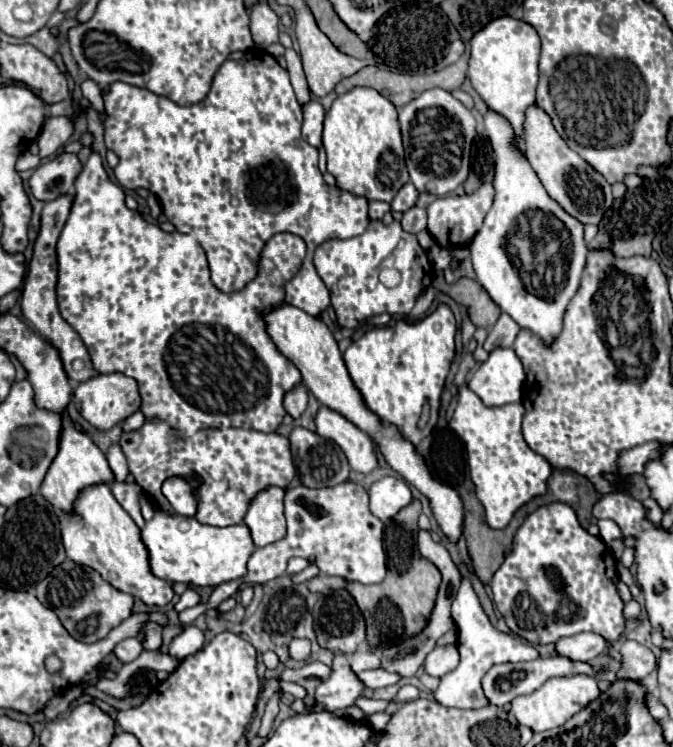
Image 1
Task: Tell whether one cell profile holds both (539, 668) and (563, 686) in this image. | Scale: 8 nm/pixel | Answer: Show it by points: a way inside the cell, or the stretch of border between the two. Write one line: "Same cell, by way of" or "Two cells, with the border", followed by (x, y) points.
Two cells, with the border (508, 707), (516, 697), (533, 693), (536, 689), (542, 687), (548, 679), (553, 679), (554, 677), (589, 675), (596, 678)

